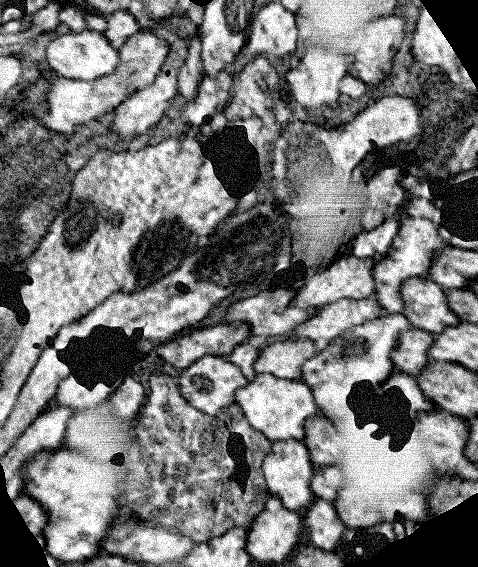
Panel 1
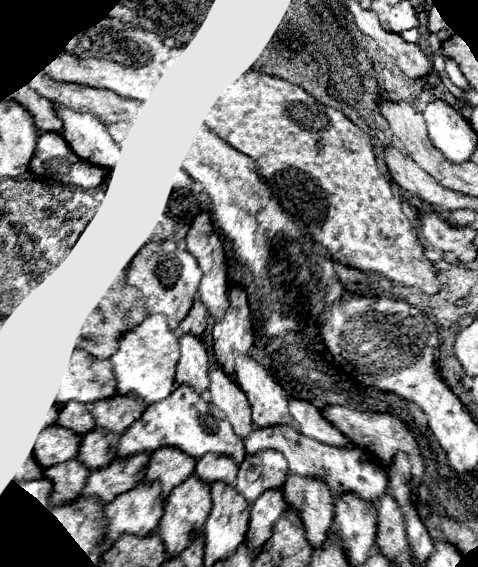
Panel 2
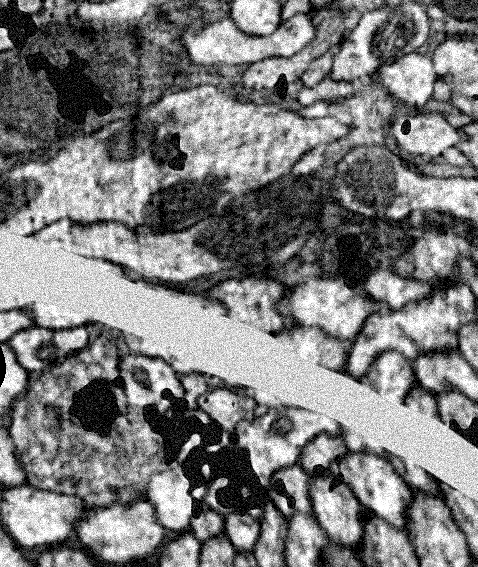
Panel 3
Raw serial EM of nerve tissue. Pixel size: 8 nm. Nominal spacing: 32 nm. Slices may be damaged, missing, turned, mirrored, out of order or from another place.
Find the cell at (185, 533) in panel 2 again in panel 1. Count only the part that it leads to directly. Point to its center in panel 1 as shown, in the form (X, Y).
(454, 388)

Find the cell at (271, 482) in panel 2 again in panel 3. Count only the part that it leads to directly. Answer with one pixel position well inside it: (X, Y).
(383, 389)

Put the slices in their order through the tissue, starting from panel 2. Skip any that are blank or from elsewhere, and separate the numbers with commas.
2, 1, 3

